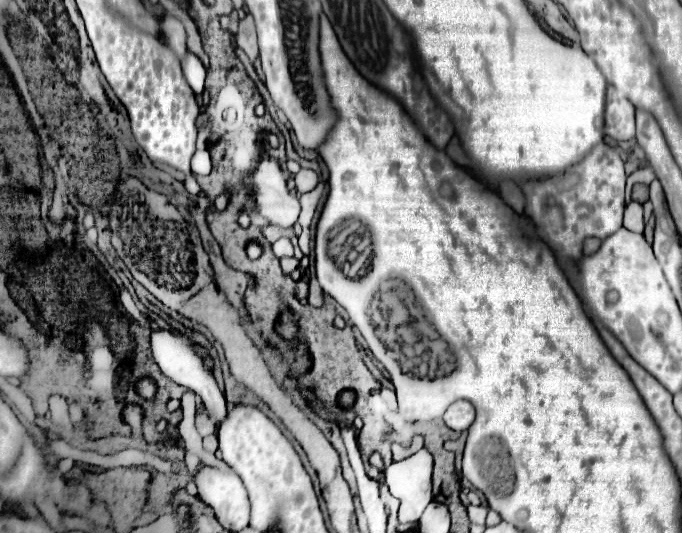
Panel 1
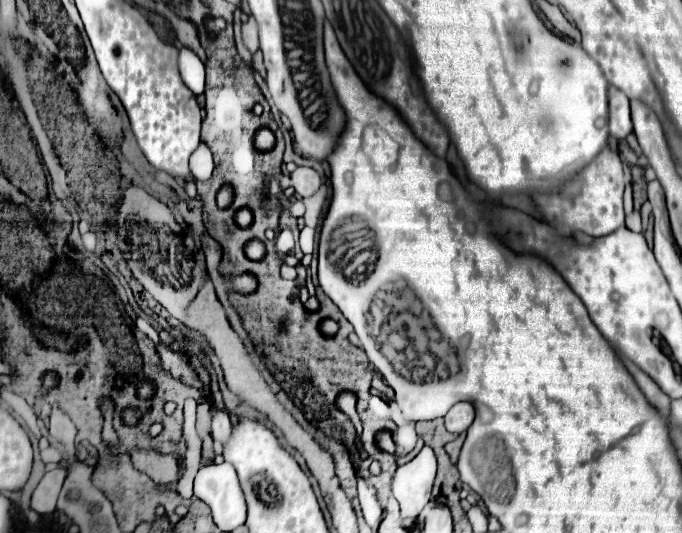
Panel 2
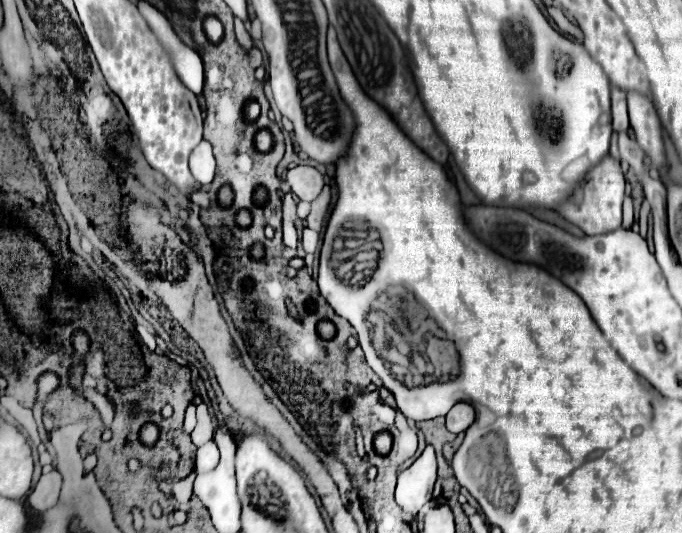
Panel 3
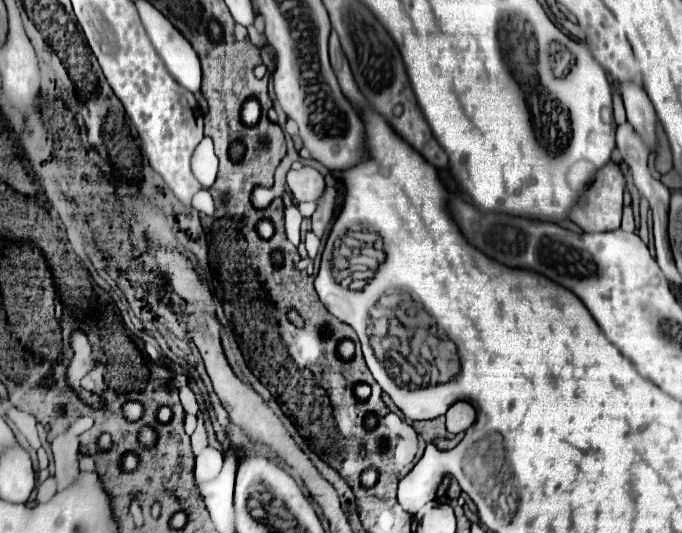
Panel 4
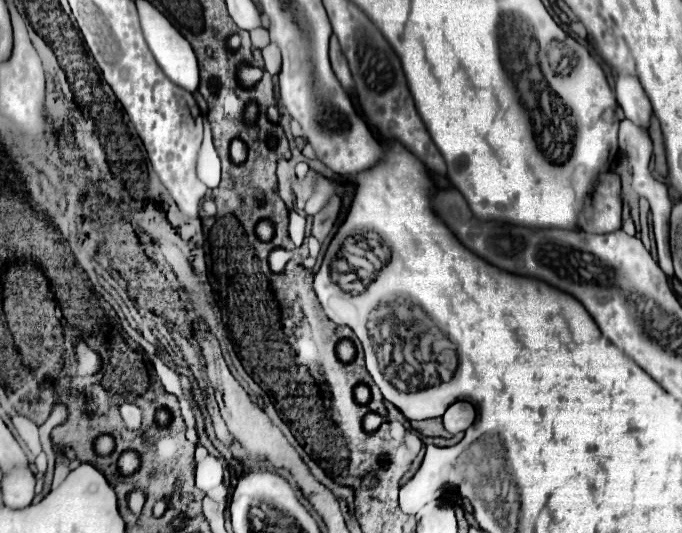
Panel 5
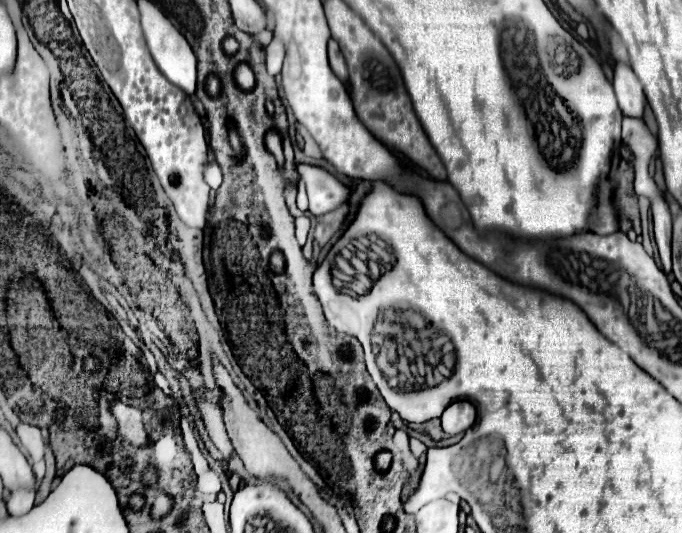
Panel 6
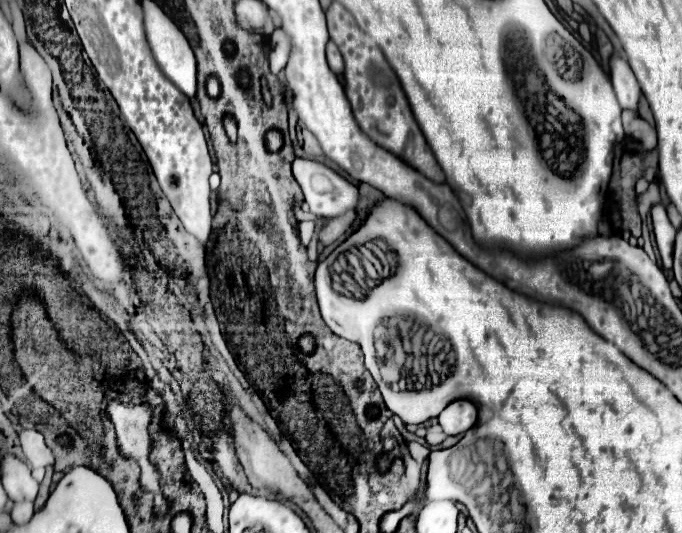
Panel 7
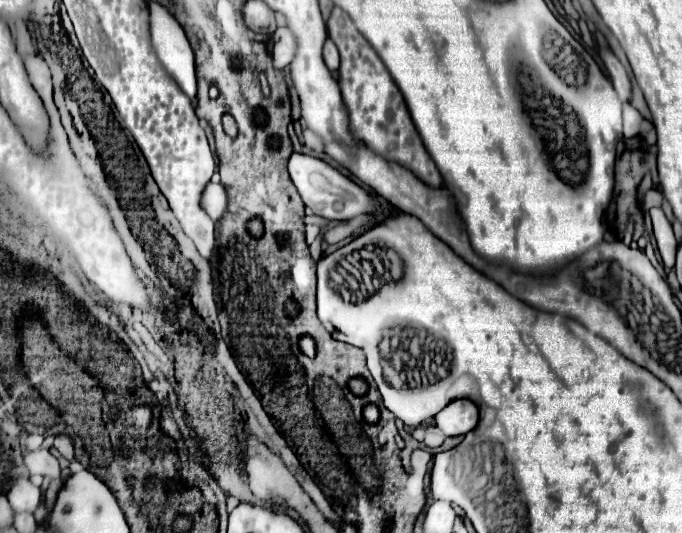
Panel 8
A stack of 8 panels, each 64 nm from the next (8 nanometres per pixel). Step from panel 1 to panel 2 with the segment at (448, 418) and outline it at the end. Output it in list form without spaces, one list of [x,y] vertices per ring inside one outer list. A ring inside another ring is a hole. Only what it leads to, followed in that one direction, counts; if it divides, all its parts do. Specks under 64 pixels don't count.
[[[458,402],[450,408],[450,412],[444,416],[446,420],[446,428],[450,432],[464,432],[468,430],[468,426],[474,422],[474,408],[470,402]]]

